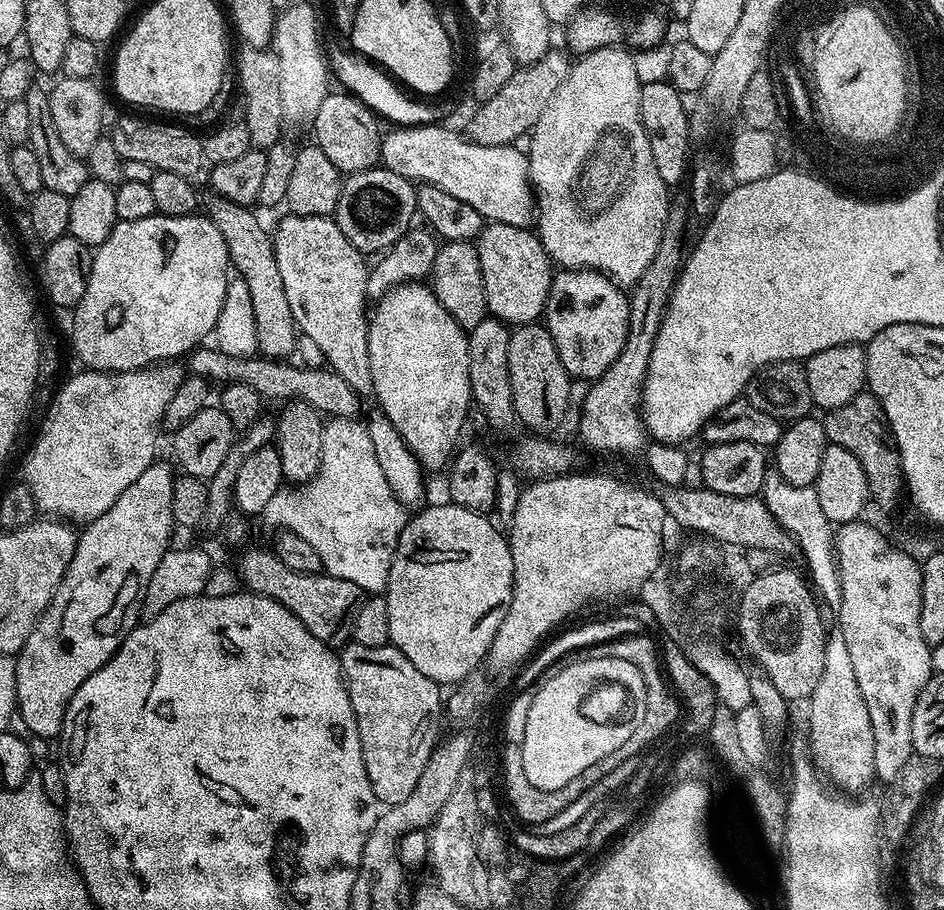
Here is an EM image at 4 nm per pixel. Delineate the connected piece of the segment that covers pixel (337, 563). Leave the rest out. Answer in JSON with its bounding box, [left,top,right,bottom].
[262,419,410,594]

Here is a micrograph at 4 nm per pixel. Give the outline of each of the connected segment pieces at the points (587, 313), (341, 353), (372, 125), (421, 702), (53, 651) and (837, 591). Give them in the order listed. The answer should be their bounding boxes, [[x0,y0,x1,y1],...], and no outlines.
[[546,268,628,382],[272,216,372,394],[310,91,381,174],[338,642,442,806],[15,462,173,739],[760,470,842,613]]

